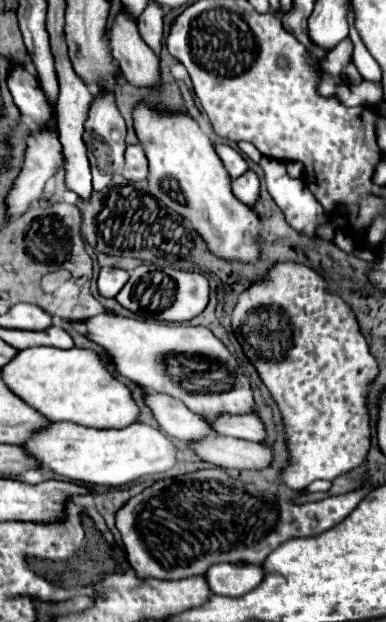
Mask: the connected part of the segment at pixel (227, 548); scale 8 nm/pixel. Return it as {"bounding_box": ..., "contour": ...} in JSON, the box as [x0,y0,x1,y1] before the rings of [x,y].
{"bounding_box":[116,468,370,580],"contour":[[[210,468],[186,474],[182,478],[158,480],[152,486],[144,488],[116,512],[116,528],[122,534],[122,542],[126,546],[130,564],[134,566],[138,576],[174,580],[204,574],[212,564],[218,562],[262,564],[266,556],[272,550],[276,550],[282,542],[296,536],[316,536],[342,522],[368,492],[370,488],[362,488],[342,496],[324,498],[320,502],[294,504],[282,500],[280,496],[268,490],[258,490],[254,484],[246,484],[238,478],[232,478],[220,468]]]}

